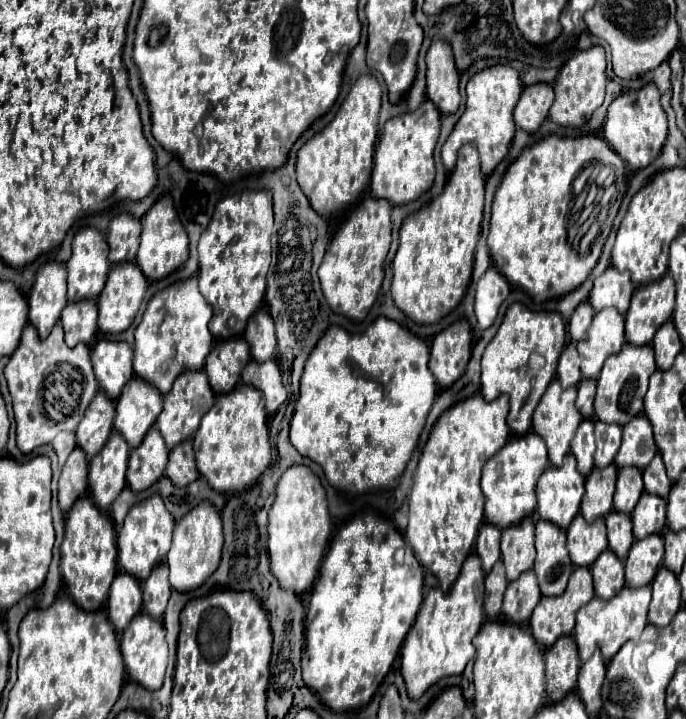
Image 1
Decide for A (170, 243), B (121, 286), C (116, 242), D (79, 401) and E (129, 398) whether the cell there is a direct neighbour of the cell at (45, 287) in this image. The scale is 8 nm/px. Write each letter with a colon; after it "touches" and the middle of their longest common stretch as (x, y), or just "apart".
A: apart
B: apart
C: apart
D: touches (38, 333)
E: apart

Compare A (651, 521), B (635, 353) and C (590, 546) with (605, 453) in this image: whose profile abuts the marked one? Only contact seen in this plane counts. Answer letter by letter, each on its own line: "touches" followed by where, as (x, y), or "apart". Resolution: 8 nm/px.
A: apart
B: touches (607, 422)
C: apart

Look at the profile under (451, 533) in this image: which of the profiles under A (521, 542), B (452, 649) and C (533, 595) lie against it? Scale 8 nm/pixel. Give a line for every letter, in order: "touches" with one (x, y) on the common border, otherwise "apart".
A: apart
B: touches (457, 576)
C: apart

